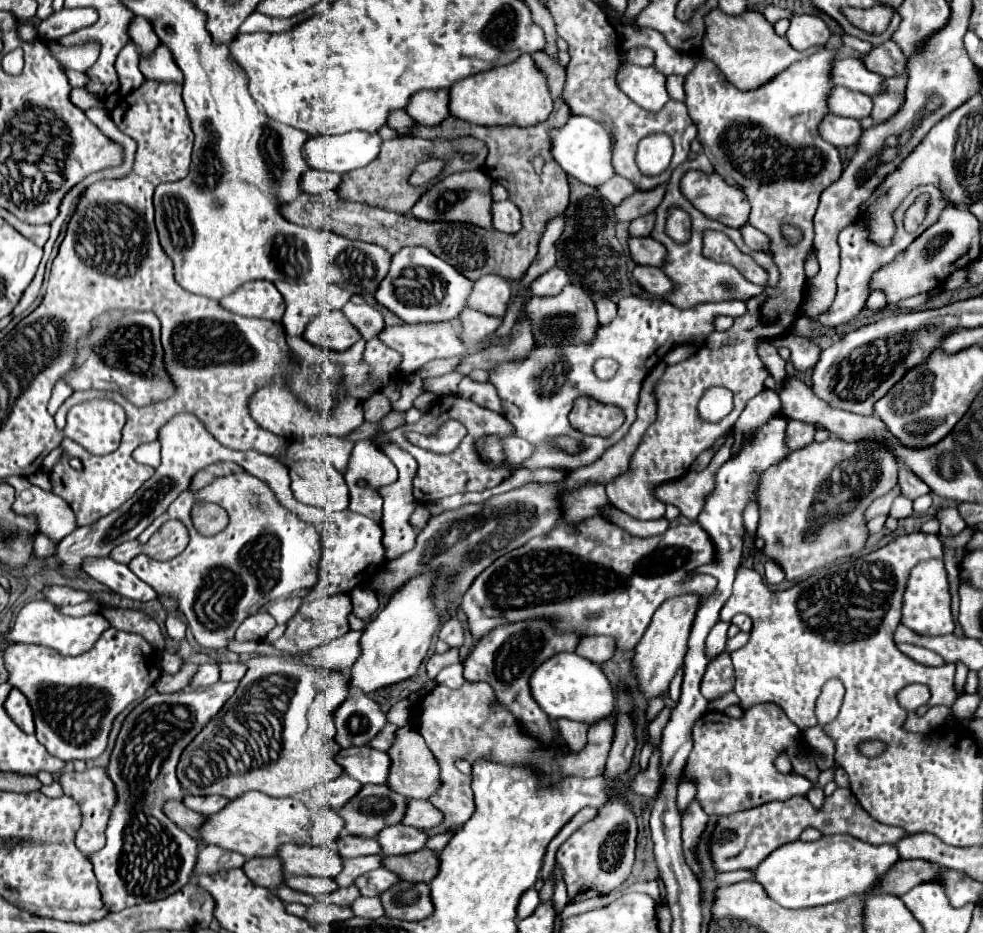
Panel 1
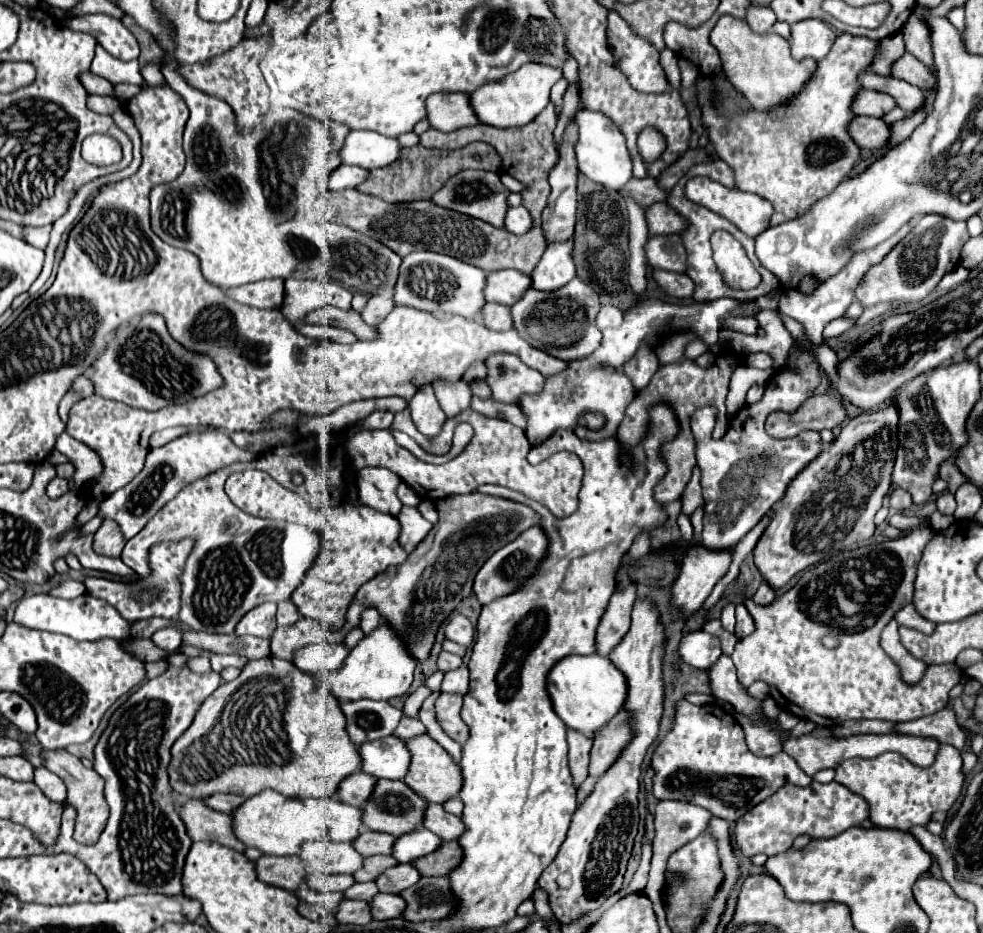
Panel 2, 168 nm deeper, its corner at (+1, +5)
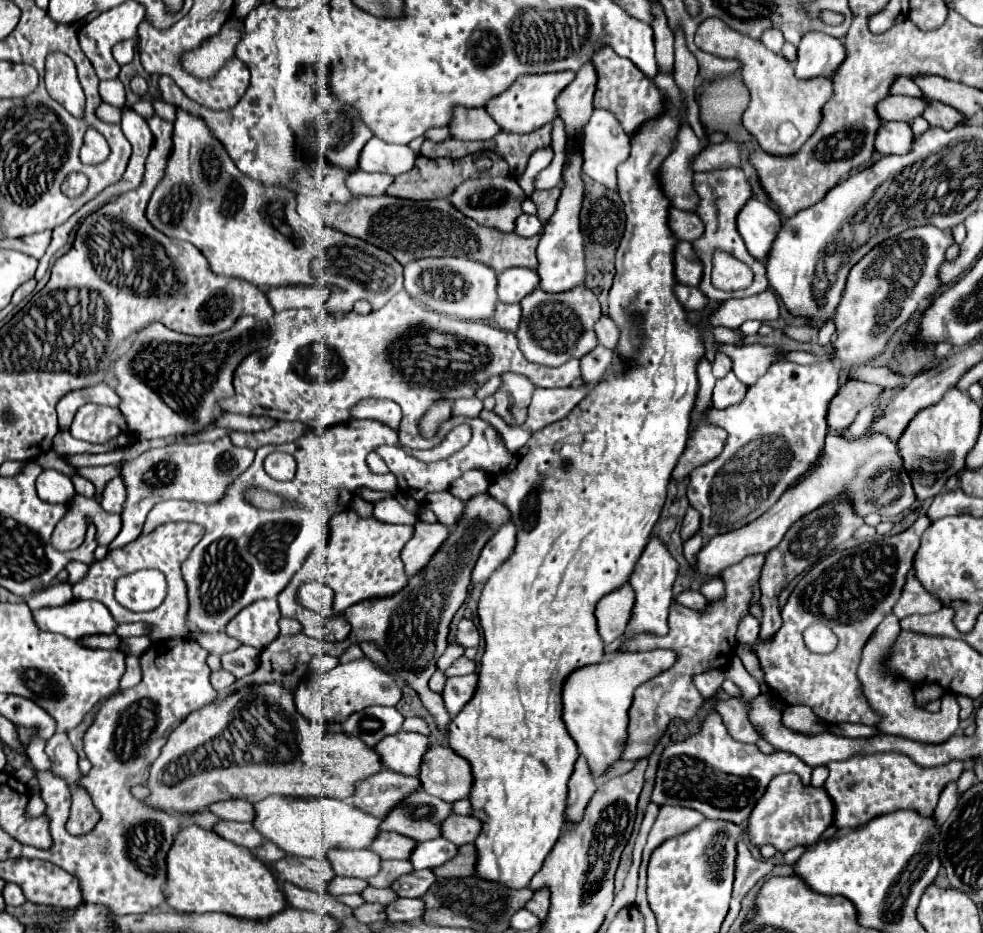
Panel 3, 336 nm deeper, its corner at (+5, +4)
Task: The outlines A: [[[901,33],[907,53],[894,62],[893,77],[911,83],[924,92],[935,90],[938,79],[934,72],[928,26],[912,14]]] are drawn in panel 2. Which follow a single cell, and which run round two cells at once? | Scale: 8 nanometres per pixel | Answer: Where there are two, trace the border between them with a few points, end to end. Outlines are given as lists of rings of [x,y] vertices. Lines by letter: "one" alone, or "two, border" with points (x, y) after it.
A: two, border (907, 52), (916, 56), (933, 70)

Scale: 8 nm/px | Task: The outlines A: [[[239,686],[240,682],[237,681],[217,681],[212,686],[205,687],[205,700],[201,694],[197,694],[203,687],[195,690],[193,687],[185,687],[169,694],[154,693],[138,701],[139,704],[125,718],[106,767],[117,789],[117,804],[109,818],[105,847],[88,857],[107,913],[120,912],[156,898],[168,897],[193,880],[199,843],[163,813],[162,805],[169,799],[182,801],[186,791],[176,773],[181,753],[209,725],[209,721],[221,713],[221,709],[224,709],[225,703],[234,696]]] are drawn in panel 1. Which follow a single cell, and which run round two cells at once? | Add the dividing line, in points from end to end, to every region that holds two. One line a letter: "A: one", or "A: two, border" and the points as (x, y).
A: one

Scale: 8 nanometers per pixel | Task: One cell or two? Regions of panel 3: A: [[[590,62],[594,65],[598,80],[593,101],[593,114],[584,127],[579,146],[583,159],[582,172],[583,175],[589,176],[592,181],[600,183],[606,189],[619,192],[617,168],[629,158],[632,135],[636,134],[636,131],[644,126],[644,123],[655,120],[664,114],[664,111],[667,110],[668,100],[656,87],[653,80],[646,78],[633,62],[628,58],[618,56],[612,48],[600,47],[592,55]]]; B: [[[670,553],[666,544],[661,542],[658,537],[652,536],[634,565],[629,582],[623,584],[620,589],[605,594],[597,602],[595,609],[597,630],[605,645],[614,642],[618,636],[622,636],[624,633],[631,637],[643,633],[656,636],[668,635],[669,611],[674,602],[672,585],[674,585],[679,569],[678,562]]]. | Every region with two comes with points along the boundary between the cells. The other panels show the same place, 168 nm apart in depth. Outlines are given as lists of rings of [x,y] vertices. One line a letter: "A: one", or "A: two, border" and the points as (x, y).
A: two, border (594, 109), (602, 108), (611, 111), (617, 122), (630, 137)
B: two, border (629, 582), (634, 594), (634, 600), (629, 619), (625, 625), (625, 632)

